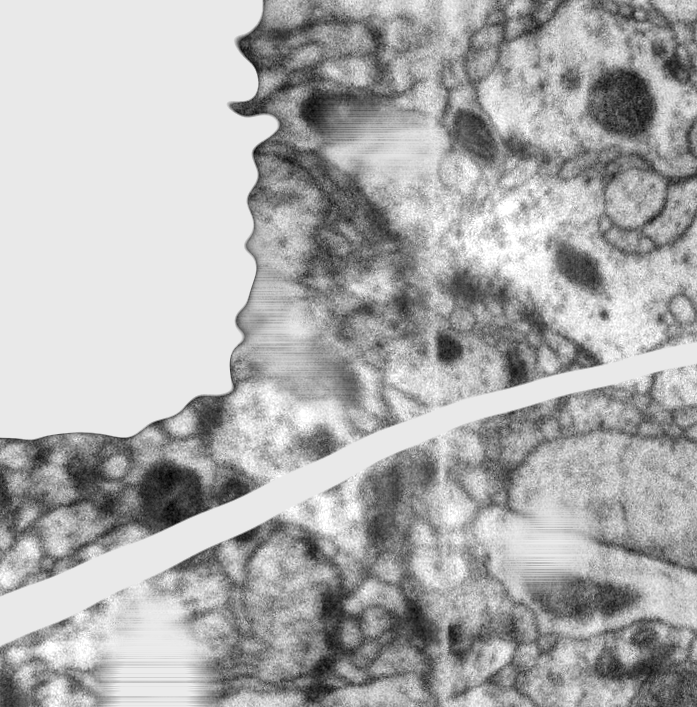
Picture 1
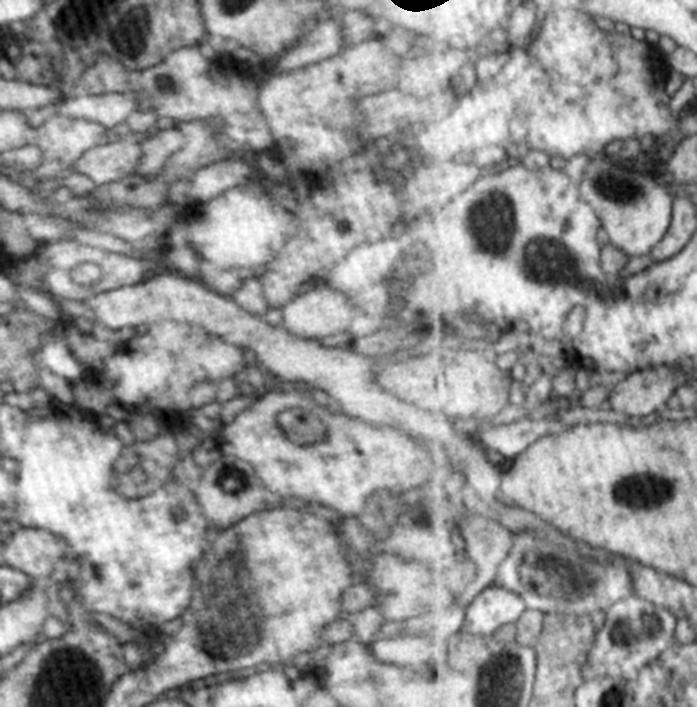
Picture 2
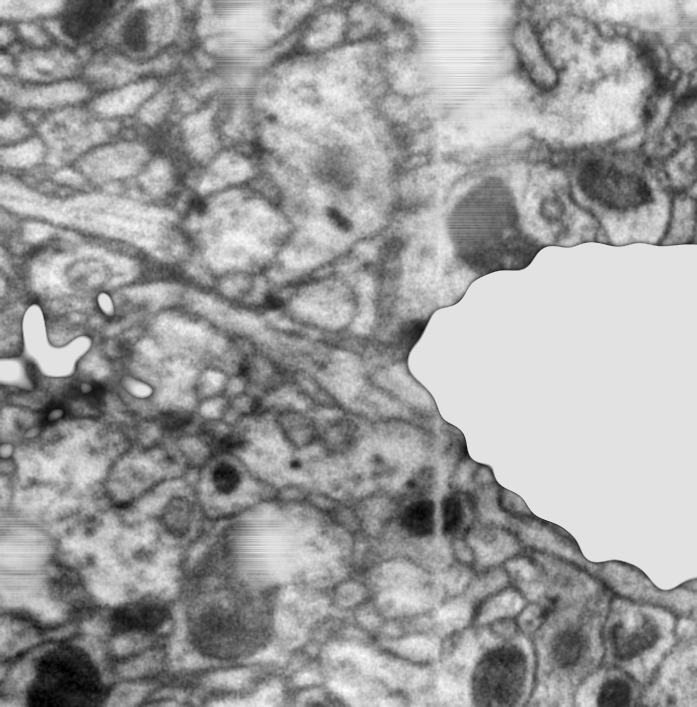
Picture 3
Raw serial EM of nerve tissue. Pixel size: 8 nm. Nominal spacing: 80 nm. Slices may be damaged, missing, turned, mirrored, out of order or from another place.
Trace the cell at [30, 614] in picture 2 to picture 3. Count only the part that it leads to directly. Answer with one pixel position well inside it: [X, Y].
[9, 636]

